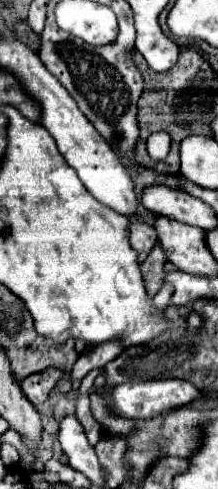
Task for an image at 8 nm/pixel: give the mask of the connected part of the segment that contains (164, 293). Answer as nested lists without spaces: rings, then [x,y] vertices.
[[[164,285],[152,299],[152,307],[156,311],[164,311],[168,305],[170,305],[170,295],[172,295],[172,287],[170,285]]]

